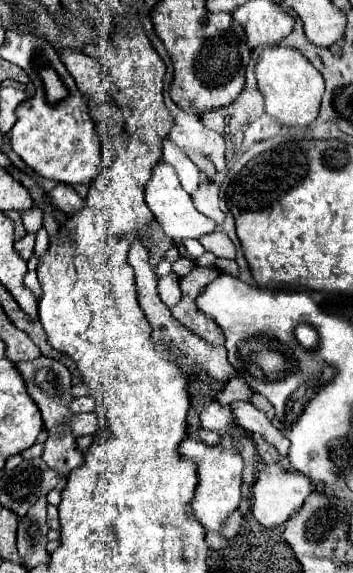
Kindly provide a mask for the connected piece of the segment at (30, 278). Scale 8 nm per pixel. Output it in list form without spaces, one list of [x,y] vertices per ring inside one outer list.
[[[36,271],[28,272],[25,275],[24,283],[26,287],[28,287],[32,291],[33,295],[36,297],[38,302],[42,295],[42,289],[38,281],[37,272]]]

